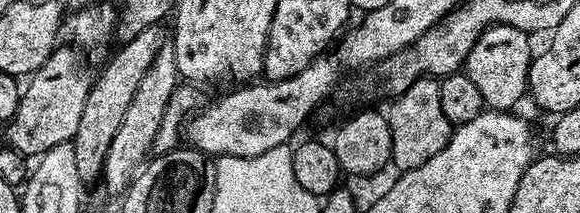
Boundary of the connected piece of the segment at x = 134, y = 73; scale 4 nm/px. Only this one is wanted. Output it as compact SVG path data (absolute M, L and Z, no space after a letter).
M162 25L150 26L139 32L137 36L126 39L121 44L123 46L102 70L97 82L90 85L81 121L72 138L75 148L75 162L84 177L96 171L98 173L104 165L112 140L122 125L125 112L127 112L127 108L138 90L144 73L167 41L167 35L163 29Z

